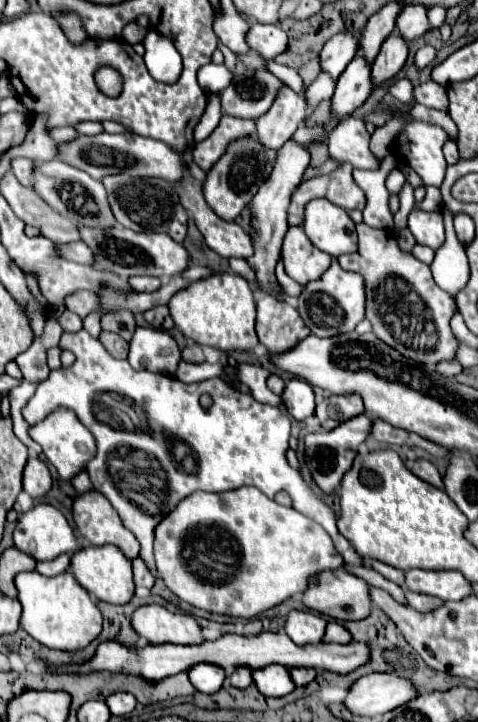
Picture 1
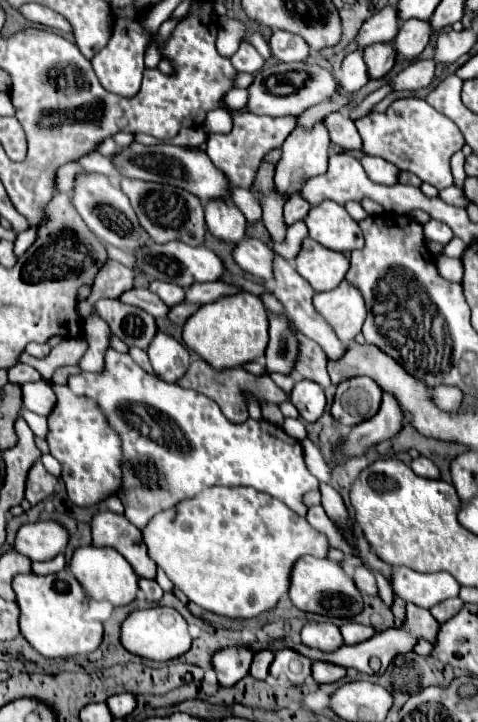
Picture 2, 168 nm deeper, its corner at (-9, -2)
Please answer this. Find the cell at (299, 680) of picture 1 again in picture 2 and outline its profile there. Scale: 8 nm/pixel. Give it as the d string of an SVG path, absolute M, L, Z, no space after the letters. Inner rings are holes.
M314 662L312 664L312 676L320 684L336 682L336 680L344 678L344 674L346 674L346 670L342 666L332 666L332 664L326 664L326 662Z

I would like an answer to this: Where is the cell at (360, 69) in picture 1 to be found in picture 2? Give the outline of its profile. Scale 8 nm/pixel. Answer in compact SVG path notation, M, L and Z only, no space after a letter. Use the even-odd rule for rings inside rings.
M374 44L364 50L364 62L368 68L370 80L378 80L392 70L396 62L396 52L392 44Z

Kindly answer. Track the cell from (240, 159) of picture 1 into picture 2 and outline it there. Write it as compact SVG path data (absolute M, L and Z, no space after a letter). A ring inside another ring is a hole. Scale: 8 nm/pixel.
M214 198L206 204L208 230L226 242L240 242L246 230L246 218L230 198Z

